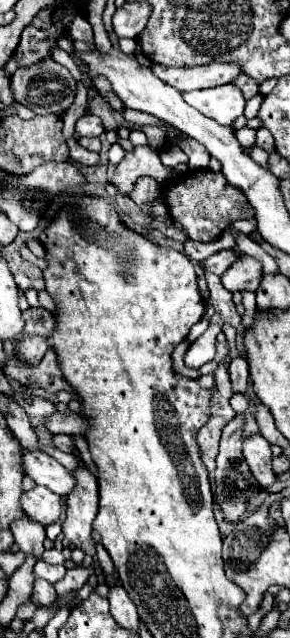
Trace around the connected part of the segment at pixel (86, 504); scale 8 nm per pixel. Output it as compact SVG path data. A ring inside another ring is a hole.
M89 469L75 471L77 489L67 497L67 519L63 521L63 537L71 547L81 549L85 555L97 555L93 533L93 521L97 517L99 505L99 485L97 477Z

